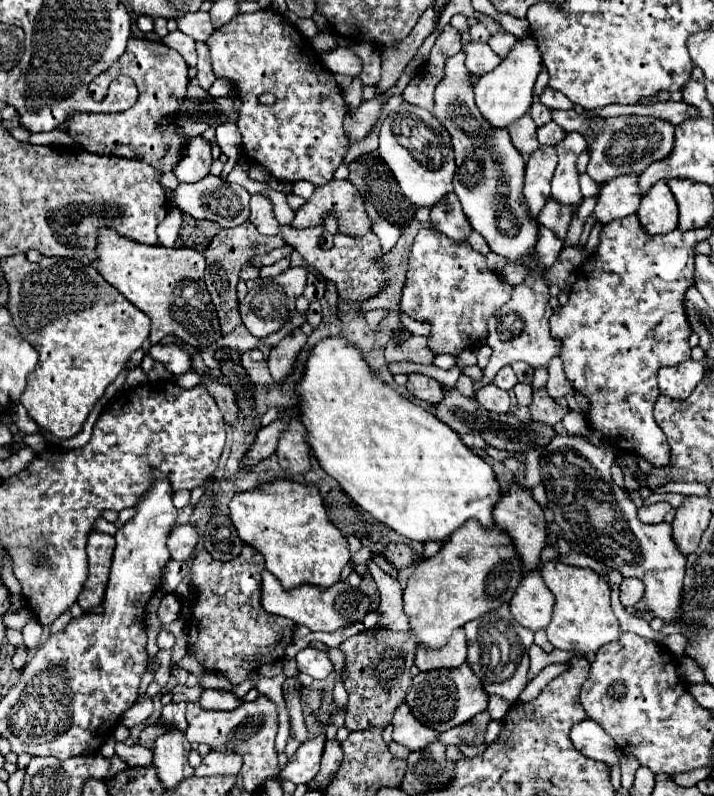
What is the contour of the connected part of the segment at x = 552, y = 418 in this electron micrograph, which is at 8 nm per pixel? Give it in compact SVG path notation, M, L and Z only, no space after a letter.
M546 389L534 391L534 399L532 399L532 405L528 409L530 409L532 421L546 423L546 425L556 425L562 421L562 417L566 413L570 413L568 407L560 407L554 399L550 399Z

